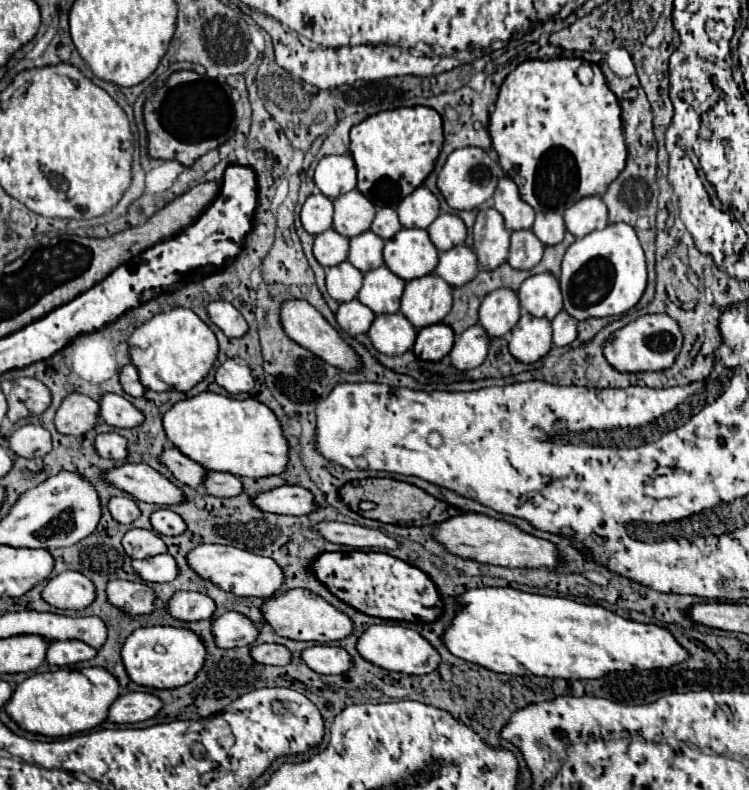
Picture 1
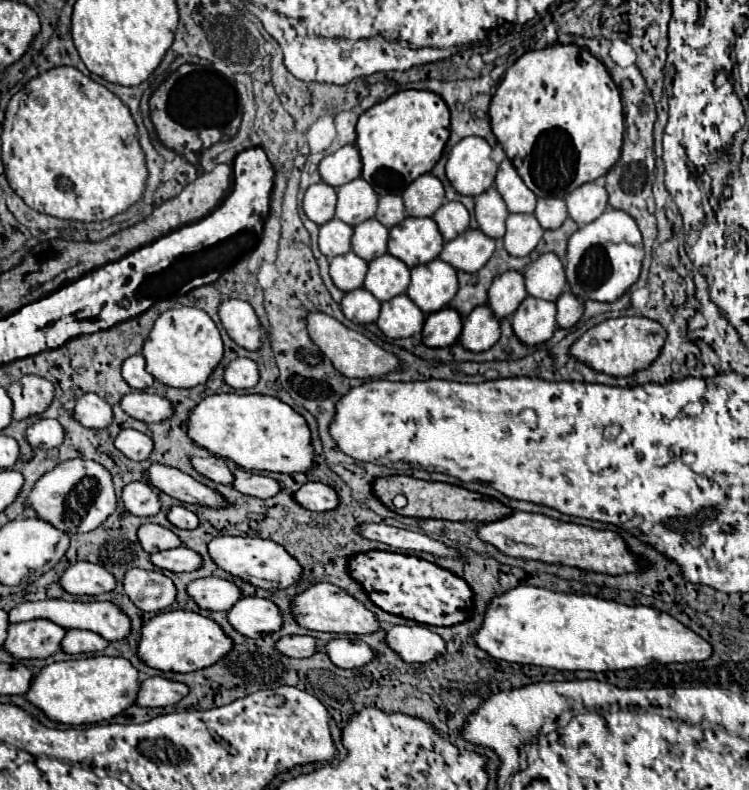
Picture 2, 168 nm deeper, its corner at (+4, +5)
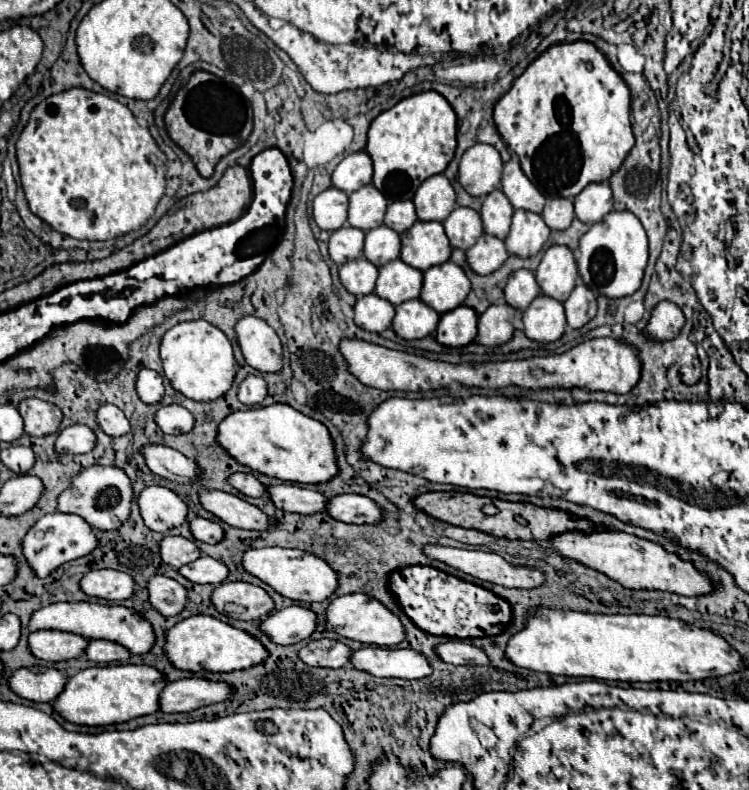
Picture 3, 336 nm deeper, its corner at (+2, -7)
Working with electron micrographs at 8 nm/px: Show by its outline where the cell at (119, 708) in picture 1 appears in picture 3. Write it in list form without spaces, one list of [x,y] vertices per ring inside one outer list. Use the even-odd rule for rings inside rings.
[[[185,678],[177,682],[169,682],[161,696],[159,708],[167,714],[191,712],[207,704],[215,704],[231,696],[231,688],[225,682],[209,682],[203,678]]]

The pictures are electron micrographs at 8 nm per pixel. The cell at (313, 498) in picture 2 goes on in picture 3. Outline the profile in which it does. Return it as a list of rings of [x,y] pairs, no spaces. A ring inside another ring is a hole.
[[[339,494],[327,500],[325,512],[345,524],[373,524],[381,520],[381,510],[377,504],[359,494]]]

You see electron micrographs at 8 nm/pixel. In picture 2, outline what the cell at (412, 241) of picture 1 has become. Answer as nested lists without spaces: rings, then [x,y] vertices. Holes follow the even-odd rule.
[[[405,218],[391,228],[389,254],[403,260],[409,268],[427,264],[441,254],[443,236],[433,218]]]

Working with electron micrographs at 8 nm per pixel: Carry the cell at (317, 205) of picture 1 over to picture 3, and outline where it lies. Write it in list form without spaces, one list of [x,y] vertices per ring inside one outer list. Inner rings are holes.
[[[329,188],[313,200],[313,220],[325,232],[339,230],[347,222],[347,194]]]

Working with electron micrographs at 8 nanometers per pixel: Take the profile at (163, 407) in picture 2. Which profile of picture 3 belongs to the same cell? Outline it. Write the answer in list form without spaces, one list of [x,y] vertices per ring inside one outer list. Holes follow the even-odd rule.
[[[179,404],[161,406],[155,412],[155,424],[159,424],[163,434],[185,434],[193,428],[193,416]]]

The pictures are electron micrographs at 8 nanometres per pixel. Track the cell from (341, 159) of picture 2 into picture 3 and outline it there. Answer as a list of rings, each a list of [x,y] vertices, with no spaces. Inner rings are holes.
[[[355,152],[343,158],[331,174],[333,186],[351,194],[361,186],[367,186],[373,178],[373,164],[367,152]]]

